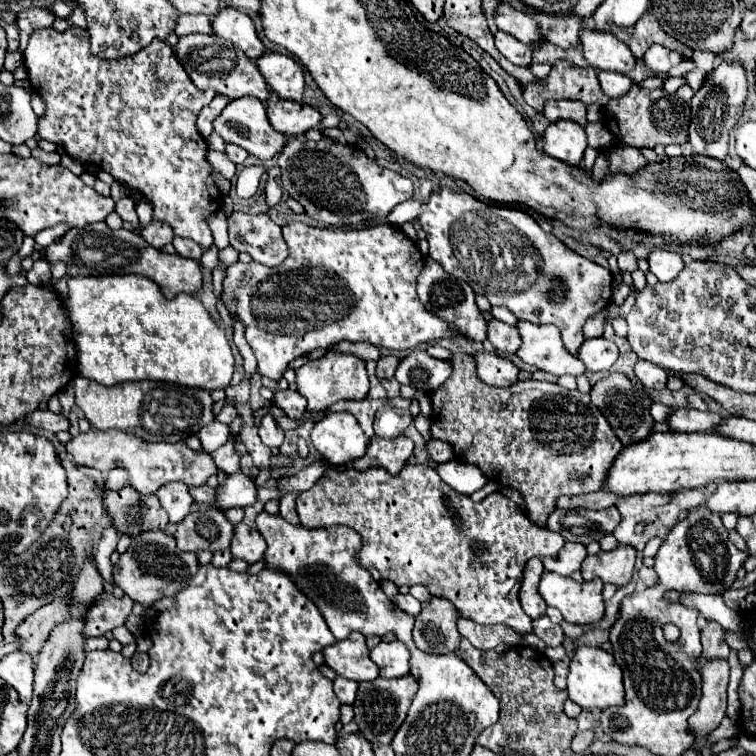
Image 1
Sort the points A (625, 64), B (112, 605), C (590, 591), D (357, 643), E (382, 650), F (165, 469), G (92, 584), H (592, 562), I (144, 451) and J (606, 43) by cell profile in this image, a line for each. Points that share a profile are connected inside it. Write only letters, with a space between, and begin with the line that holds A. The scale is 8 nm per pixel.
A J
B
C
D
E
F I
G
H

